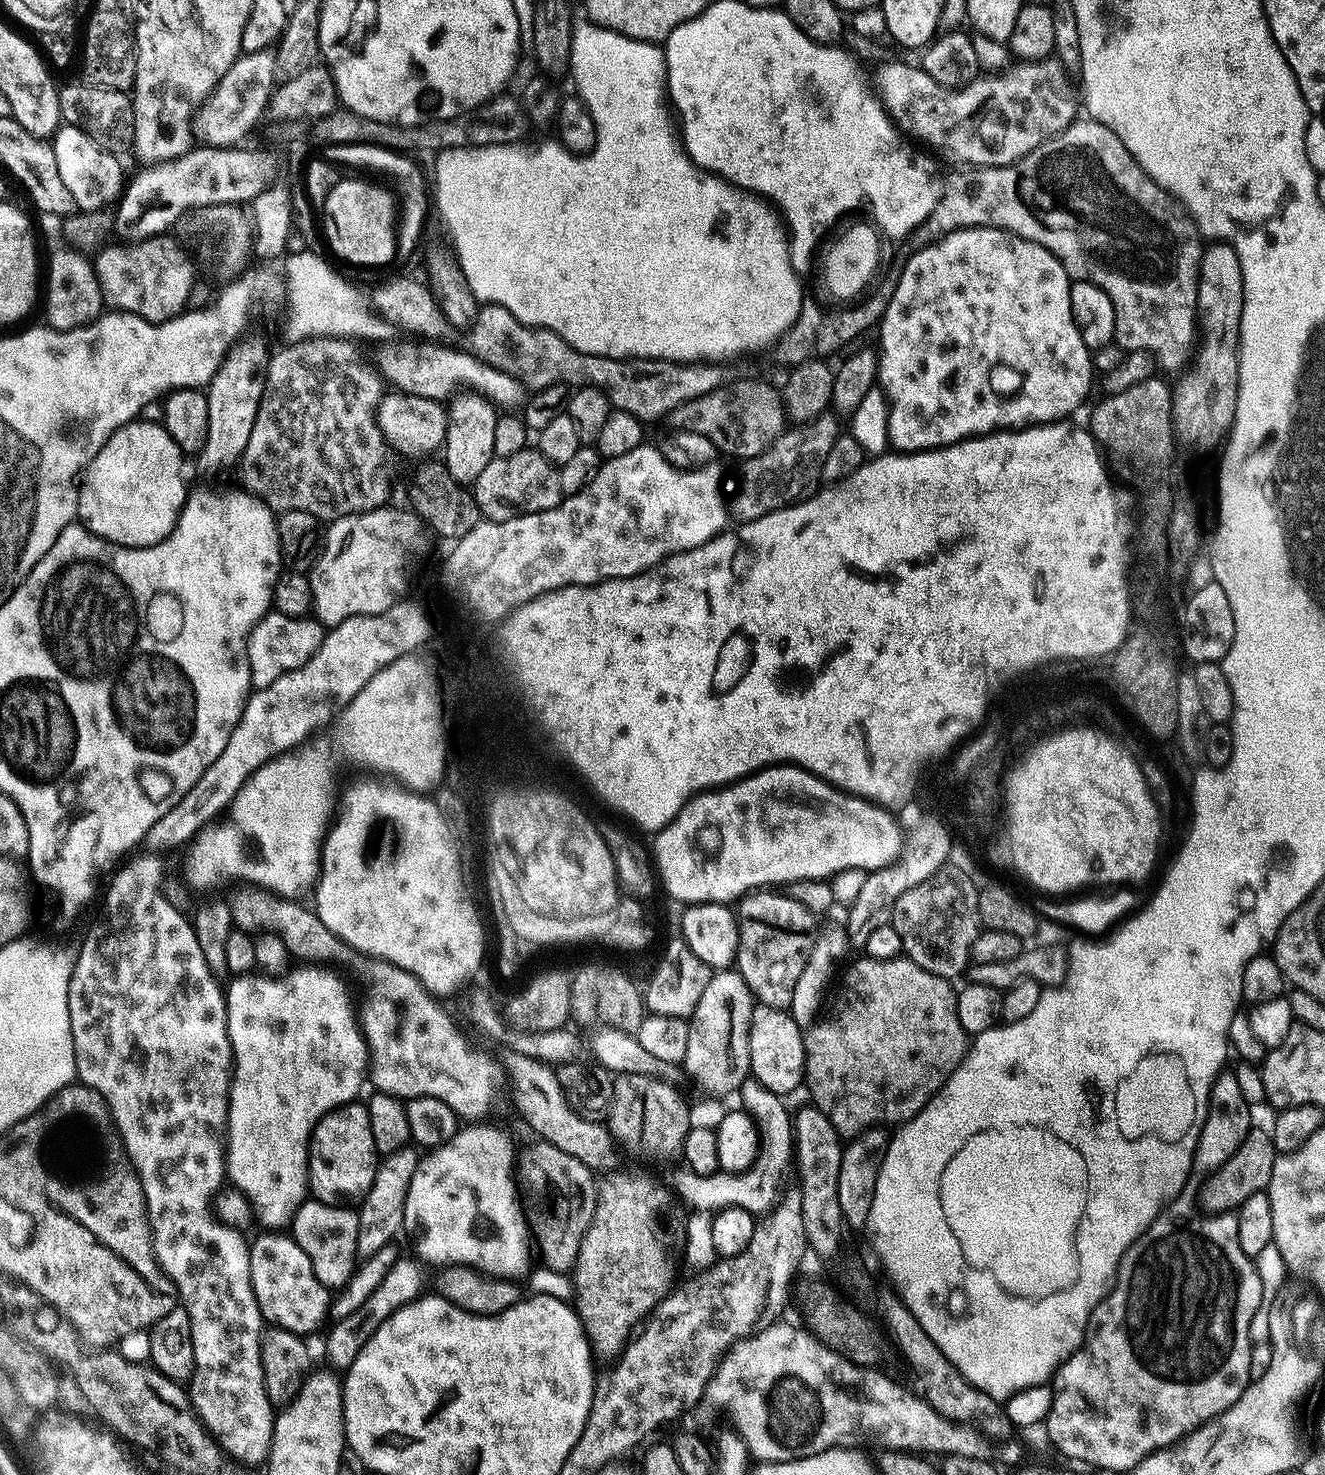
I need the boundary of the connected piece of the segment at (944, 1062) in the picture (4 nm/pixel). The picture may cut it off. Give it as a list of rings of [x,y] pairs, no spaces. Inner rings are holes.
[[[861,958],[861,960],[854,961],[845,970],[840,985],[835,985],[834,994],[836,990],[836,997],[831,997],[823,1015],[815,1023],[809,1025],[804,1032],[804,1084],[806,1089],[808,1088],[809,1094],[812,1095],[811,1103],[818,1110],[822,1110],[822,1114],[826,1114],[826,1118],[830,1118],[830,1122],[835,1126],[839,1136],[851,1138],[867,1128],[887,1125],[887,1120],[892,1123],[892,1126],[899,1126],[904,1121],[911,1120],[912,1117],[923,1110],[924,1105],[931,1100],[933,1094],[950,1078],[950,1074],[954,1074],[956,1067],[964,1060],[964,1054],[967,1052],[970,1043],[970,1036],[969,1033],[962,1030],[962,1022],[958,1022],[957,989],[952,987],[953,985],[949,981],[930,974],[930,970],[918,966],[914,961],[907,958],[894,960]]]

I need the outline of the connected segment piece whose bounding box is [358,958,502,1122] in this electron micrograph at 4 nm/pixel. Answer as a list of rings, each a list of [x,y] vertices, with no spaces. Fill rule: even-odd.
[[[375,958],[367,961],[364,972],[372,983],[372,989],[364,1000],[364,1009],[358,1012],[360,1027],[364,1039],[368,1042],[370,1055],[370,1084],[377,1092],[385,1092],[405,1102],[425,1096],[438,1098],[456,1112],[457,1117],[464,1122],[480,1122],[492,1108],[496,1100],[496,1091],[502,1080],[502,1066],[496,1060],[488,1061],[488,1056],[480,1048],[475,1048],[466,1037],[460,1033],[458,1025],[452,1021],[452,1016],[443,1008],[441,1001],[433,996],[427,988],[420,985],[420,980],[414,978],[406,970],[385,960]]]

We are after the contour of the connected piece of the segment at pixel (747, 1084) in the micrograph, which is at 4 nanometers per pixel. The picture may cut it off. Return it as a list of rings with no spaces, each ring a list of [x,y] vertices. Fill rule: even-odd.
[[[747,1079],[738,1089],[744,1095],[743,1111],[756,1122],[760,1131],[760,1154],[755,1164],[747,1172],[722,1172],[714,1176],[694,1174],[681,1170],[676,1176],[674,1192],[689,1204],[689,1209],[708,1210],[715,1213],[721,1208],[741,1208],[753,1214],[768,1214],[776,1207],[785,1187],[784,1175],[794,1164],[794,1116],[783,1099],[775,1096],[757,1080]],[[781,1187],[781,1188],[780,1188]],[[680,1195],[680,1196],[679,1196]]]

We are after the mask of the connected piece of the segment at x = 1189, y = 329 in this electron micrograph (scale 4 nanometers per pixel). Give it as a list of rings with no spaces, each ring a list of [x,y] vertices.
[[[1091,118],[1073,120],[1057,136],[1042,142],[1042,146],[1024,157],[1028,159],[1028,184],[1022,182],[1016,170],[956,170],[960,172],[954,173],[952,180],[960,196],[952,200],[953,221],[944,220],[937,228],[930,229],[927,239],[938,240],[963,226],[997,228],[1023,240],[1038,242],[1038,246],[1055,254],[1073,281],[1088,280],[1106,290],[1110,302],[1114,302],[1117,345],[1129,352],[1148,351],[1161,369],[1179,373],[1189,363],[1198,340],[1197,278],[1204,249],[1188,209],[1142,170],[1109,127]]]

